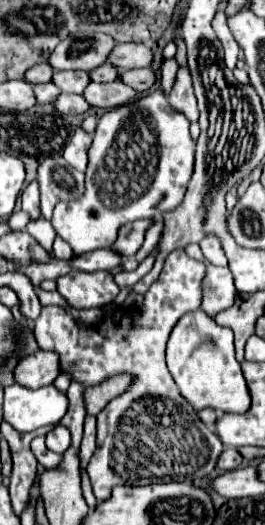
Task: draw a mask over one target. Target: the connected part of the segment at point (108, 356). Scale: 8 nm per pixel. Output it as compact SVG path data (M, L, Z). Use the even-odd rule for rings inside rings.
M174 250L158 276L158 280L150 286L150 290L144 294L144 304L140 310L128 312L118 310L112 318L104 320L98 328L88 328L80 322L76 322L66 308L62 306L44 306L40 318L34 324L34 336L42 350L52 350L60 354L60 364L64 372L72 372L72 380L82 382L86 388L100 384L104 378L120 372L130 372L136 376L136 382L132 388L114 398L100 414L98 414L98 448L88 464L88 476L92 482L94 496L98 502L104 502L110 498L110 492L114 486L128 484L128 486L146 486L146 484L158 484L158 482L194 482L200 478L206 478L222 452L220 438L204 426L204 422L198 418L198 414L184 402L182 394L178 392L176 382L168 374L166 362L164 362L164 350L168 336L176 322L188 314L200 308L200 286L204 278L204 264L192 260L184 250Z

